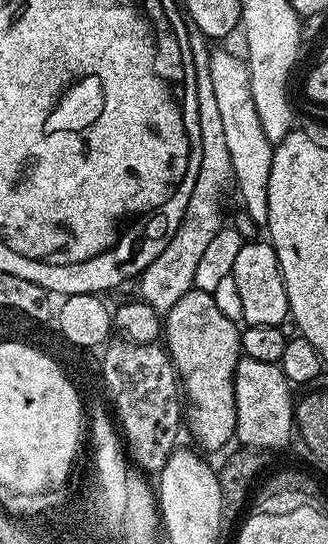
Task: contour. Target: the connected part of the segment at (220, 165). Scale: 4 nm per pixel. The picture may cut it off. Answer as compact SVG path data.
M190 28L189 46L195 67L195 103L199 111L199 147L201 148L199 175L195 175L195 187L191 187L191 199L187 199L187 211L183 211L183 219L175 235L171 235L171 243L167 243L167 247L159 251L155 263L151 263L151 267L142 271L139 278L140 300L146 301L154 311L162 315L171 311L180 297L194 288L195 267L198 266L199 259L202 258L211 239L222 229L221 200L224 199L225 192L234 184L230 149L227 148L225 129L222 126L222 113L218 110L214 85L211 83L208 62L211 45L199 30Z

